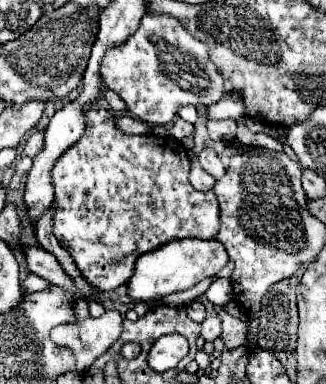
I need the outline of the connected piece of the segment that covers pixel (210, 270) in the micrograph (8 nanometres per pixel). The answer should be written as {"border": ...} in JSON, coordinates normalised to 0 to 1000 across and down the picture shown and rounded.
{"border":[[[561,620],[561,625],[531,625],[494,641],[488,651],[439,661],[414,682],[408,719],[390,734],[390,766],[408,781],[439,781],[439,786],[469,786],[488,781],[512,766],[555,760],[592,750],[604,734],[660,719],[690,688],[702,682],[696,651],[672,625],[610,625],[610,620]]]}

